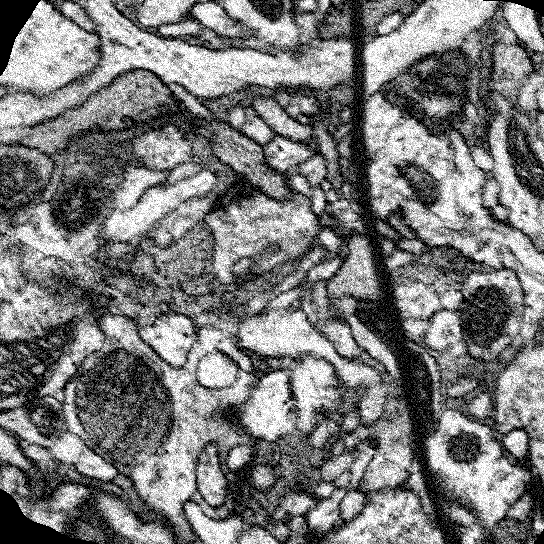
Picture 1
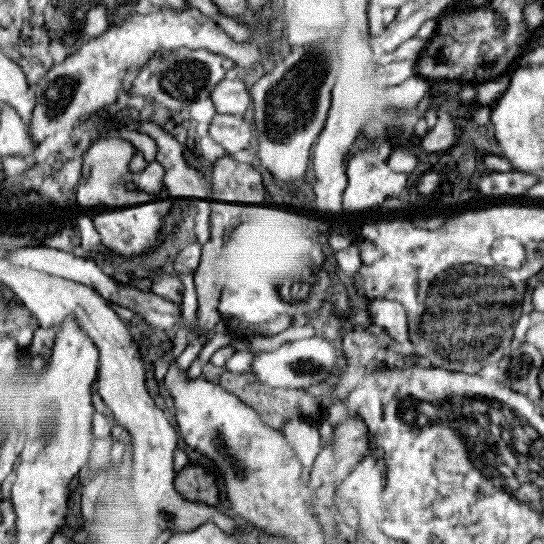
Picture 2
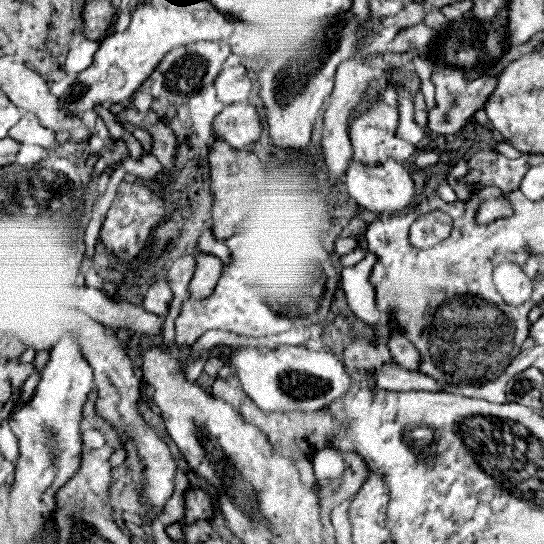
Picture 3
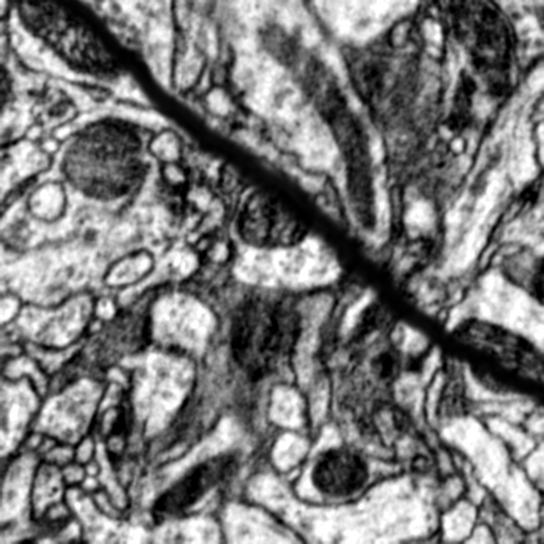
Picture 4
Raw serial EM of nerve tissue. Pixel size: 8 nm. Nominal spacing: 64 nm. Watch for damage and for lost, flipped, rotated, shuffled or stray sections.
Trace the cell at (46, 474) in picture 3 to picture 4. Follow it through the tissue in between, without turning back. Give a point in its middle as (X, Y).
(505, 165)

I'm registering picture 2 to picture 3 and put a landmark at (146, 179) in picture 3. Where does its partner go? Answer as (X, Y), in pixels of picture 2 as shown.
(146, 183)

